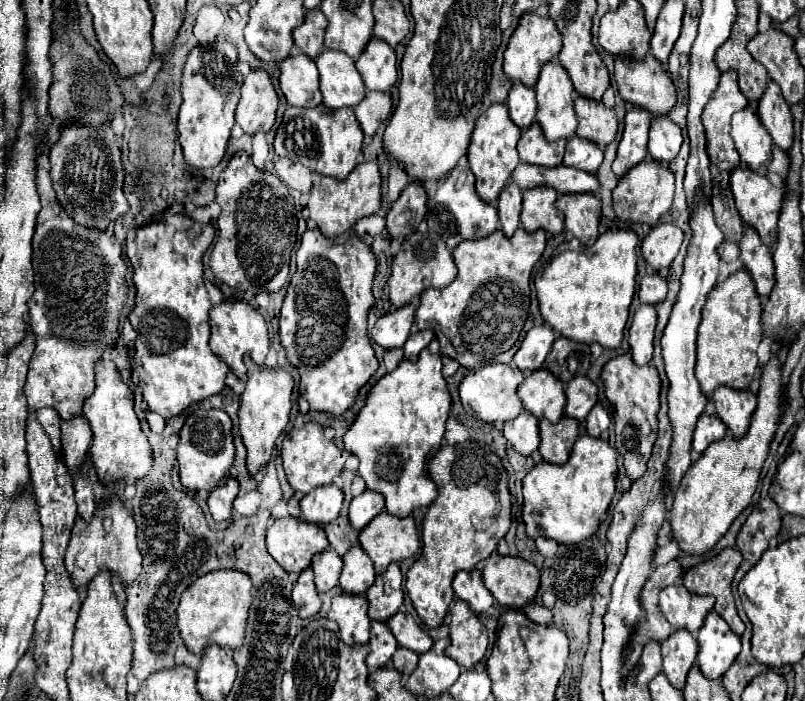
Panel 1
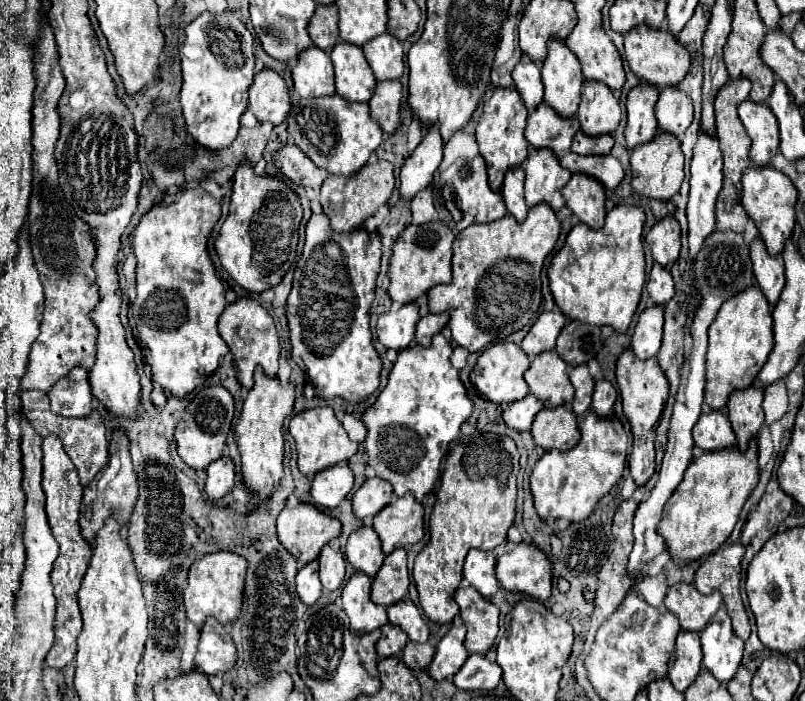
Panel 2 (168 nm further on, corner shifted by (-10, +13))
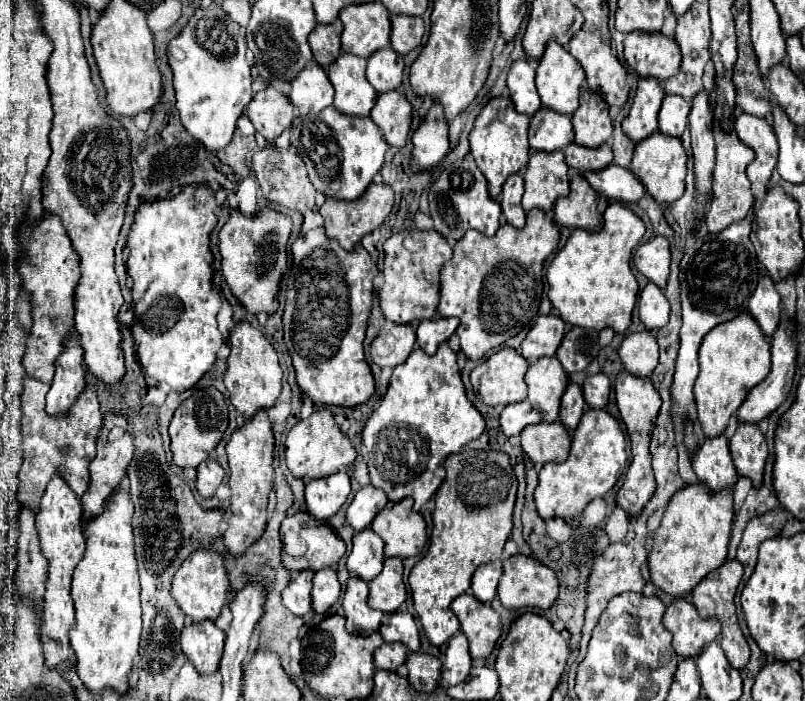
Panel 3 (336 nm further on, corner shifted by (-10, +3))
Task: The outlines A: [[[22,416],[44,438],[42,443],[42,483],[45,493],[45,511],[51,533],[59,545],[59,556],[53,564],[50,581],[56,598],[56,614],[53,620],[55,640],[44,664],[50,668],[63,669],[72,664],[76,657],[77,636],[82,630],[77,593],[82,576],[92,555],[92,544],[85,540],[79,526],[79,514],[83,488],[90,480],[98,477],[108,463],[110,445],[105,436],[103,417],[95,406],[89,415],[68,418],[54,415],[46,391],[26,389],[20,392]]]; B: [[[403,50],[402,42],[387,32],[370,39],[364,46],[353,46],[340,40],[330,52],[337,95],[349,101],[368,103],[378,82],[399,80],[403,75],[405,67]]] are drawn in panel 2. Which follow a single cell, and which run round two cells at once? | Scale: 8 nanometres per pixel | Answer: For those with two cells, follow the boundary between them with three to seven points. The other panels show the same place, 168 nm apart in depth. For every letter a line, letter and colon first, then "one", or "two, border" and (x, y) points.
A: two, border (44, 438), (52, 434), (60, 440), (64, 451), (73, 464), (77, 478), (83, 486)
B: two, border (362, 46), (366, 62), (378, 81)

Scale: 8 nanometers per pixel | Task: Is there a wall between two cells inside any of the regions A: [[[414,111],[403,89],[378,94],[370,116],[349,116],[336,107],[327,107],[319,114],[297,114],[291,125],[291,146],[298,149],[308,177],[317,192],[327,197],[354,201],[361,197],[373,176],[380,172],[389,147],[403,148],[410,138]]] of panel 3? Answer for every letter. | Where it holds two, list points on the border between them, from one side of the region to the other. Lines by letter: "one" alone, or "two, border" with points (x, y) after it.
A: two, border (370, 116), (369, 118), (379, 129), (389, 146)

